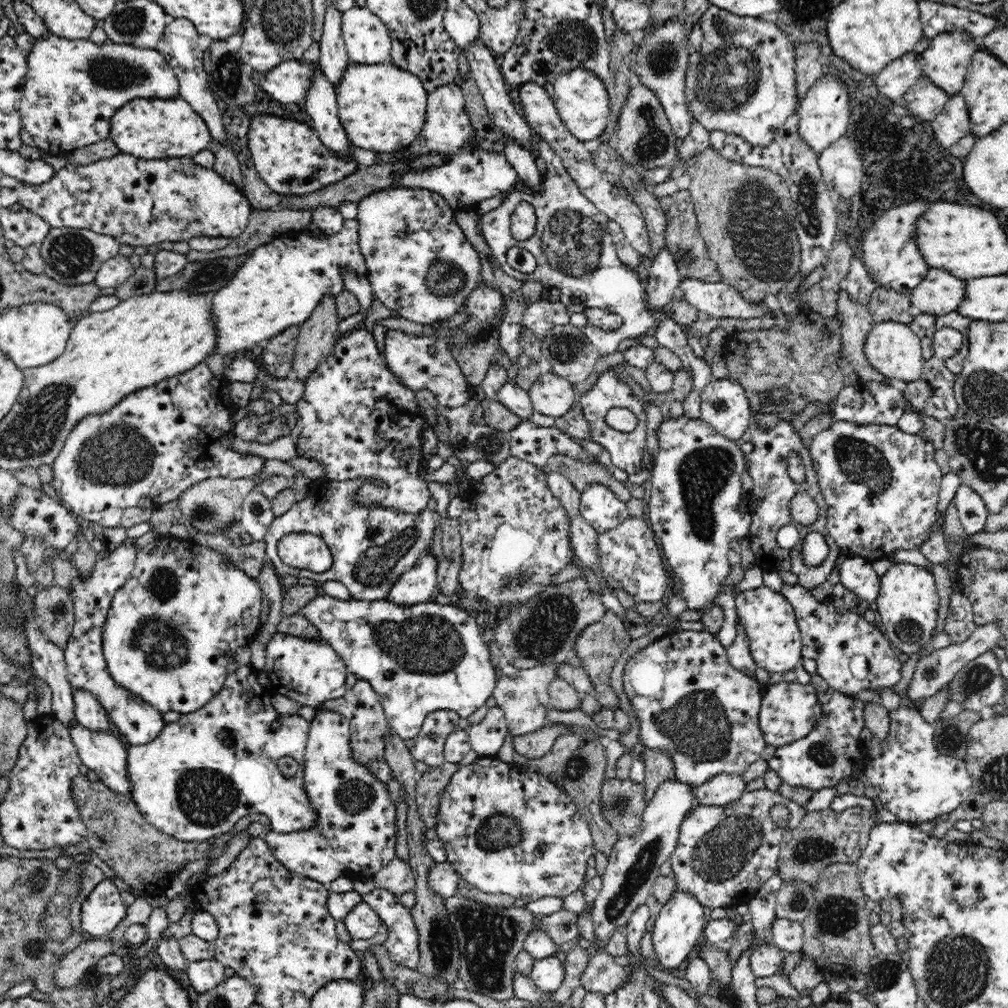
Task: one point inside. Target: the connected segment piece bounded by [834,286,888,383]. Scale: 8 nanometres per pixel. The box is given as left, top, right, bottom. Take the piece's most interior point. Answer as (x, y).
(855, 320)

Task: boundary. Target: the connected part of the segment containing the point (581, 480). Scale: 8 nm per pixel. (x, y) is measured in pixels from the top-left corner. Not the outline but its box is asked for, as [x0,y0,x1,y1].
[548,454,630,502]

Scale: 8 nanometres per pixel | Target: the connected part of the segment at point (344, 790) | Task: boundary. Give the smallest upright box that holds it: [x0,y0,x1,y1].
[262,709,396,887]

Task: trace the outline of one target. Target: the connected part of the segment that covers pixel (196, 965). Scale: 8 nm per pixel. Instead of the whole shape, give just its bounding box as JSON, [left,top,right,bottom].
[186,958,227,994]

